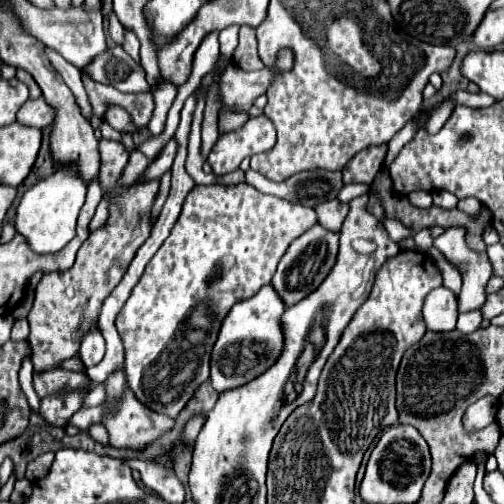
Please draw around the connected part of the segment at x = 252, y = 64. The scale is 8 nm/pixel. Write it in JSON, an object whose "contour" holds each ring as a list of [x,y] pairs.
{"contour":[[[243,25],[239,31],[239,45],[233,53],[233,63],[237,67],[241,67],[243,71],[257,71],[257,69],[265,67],[259,53],[257,53],[255,31],[249,25]]]}

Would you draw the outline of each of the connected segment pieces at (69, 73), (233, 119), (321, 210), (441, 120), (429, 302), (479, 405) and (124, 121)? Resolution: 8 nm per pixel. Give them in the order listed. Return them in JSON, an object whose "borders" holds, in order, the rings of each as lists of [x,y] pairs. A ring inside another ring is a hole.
{"borders":[[[[43,47],[43,51],[45,51],[49,63],[53,65],[53,69],[63,77],[67,87],[73,91],[73,95],[75,95],[75,99],[77,99],[77,103],[81,107],[81,113],[89,119],[93,115],[93,111],[91,111],[91,103],[87,99],[87,93],[83,89],[83,83],[81,83],[81,71],[75,65],[69,65],[69,61],[65,61],[55,49]]],[[[221,109],[219,111],[219,135],[231,133],[241,129],[249,121],[247,111],[231,111],[231,109]]],[[[339,199],[333,201],[325,201],[321,205],[315,207],[317,213],[317,223],[329,231],[339,231],[347,213],[349,213],[349,205],[341,203]]],[[[445,101],[445,105],[441,105],[441,107],[427,119],[425,129],[427,129],[429,135],[435,135],[435,133],[445,125],[445,121],[447,121],[447,117],[451,115],[451,109],[453,109],[453,107],[455,107],[453,101]]],[[[437,287],[425,297],[423,321],[429,331],[453,331],[457,323],[457,297],[447,287]]],[[[487,395],[487,397],[481,397],[479,401],[475,401],[473,405],[467,407],[465,415],[463,415],[463,427],[465,431],[479,431],[483,427],[487,427],[489,423],[493,423],[497,415],[497,399]]],[[[107,105],[107,111],[105,111],[105,117],[103,117],[115,131],[135,131],[133,123],[131,123],[131,117],[127,115],[127,111],[119,105]]]]}

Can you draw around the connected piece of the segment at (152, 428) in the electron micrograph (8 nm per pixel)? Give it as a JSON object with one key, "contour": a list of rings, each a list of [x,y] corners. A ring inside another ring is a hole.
{"contour":[[[119,367],[113,373],[109,373],[109,377],[103,381],[105,385],[105,403],[107,403],[107,411],[103,415],[103,425],[109,433],[109,443],[113,447],[133,447],[133,449],[141,449],[145,447],[149,441],[157,439],[159,435],[163,435],[167,429],[173,427],[173,419],[159,415],[155,411],[151,411],[149,407],[145,407],[135,393],[129,389],[127,385],[127,377],[125,371]]]}

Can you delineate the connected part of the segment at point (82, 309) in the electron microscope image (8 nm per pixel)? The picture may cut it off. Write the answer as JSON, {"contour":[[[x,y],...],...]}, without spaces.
{"contour":[[[99,139],[99,153],[101,153],[101,173],[99,173],[99,181],[101,181],[101,189],[103,193],[109,195],[109,219],[107,223],[93,231],[87,241],[81,245],[81,249],[77,251],[77,259],[75,265],[67,271],[61,273],[47,273],[43,275],[43,279],[39,281],[37,289],[35,289],[35,301],[33,301],[33,309],[27,315],[31,333],[29,333],[29,345],[31,345],[31,361],[35,371],[43,371],[43,369],[51,369],[57,367],[59,361],[63,359],[71,359],[79,353],[79,343],[83,333],[91,327],[97,325],[97,317],[101,311],[101,305],[105,301],[105,297],[115,289],[115,285],[121,281],[121,277],[125,275],[131,259],[135,257],[137,249],[145,243],[145,239],[151,233],[149,227],[149,217],[151,217],[151,205],[153,199],[159,191],[159,181],[145,181],[145,183],[135,183],[135,185],[119,185],[119,179],[123,175],[125,169],[125,157],[129,157],[125,145],[121,141],[113,141],[113,139]]]}

